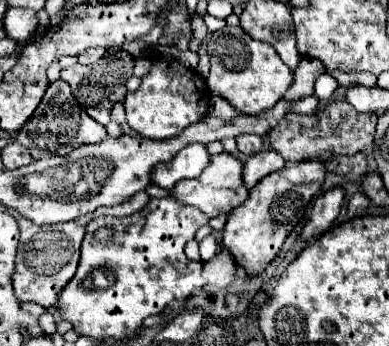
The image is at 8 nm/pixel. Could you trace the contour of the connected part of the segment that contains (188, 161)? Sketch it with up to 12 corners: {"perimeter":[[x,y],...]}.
{"perimeter":[[189,144],[159,162],[153,184],[173,190],[209,164],[205,144]]}

